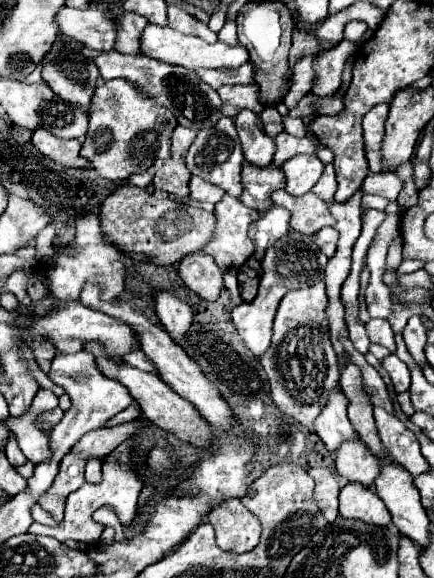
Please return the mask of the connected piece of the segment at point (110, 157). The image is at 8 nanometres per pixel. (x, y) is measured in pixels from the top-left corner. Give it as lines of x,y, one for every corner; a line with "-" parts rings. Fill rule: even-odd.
125,78
109,80
95,90
89,110
89,132
81,156
91,162
99,176
107,180
127,180
135,172
145,172
157,158
169,158
175,126
175,114
141,92
133,82

